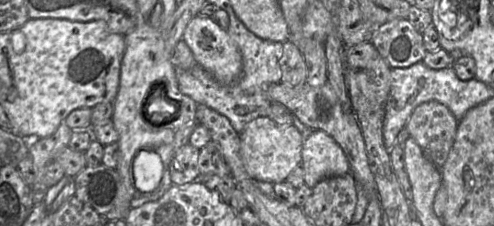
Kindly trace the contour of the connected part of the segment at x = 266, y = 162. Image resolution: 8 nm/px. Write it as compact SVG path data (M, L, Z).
M258 117L249 122L240 133L240 156L247 173L256 181L278 183L286 181L289 174L302 163L304 141L301 133L294 125L280 126L270 117Z

